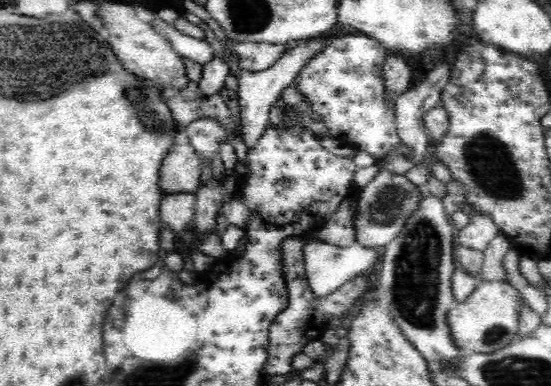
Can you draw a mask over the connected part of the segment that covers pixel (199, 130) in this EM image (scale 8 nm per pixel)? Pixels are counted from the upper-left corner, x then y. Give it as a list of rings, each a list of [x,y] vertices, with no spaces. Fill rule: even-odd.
[[[195,119],[189,123],[184,138],[195,148],[199,161],[210,161],[219,156],[219,145],[228,143],[226,129],[214,119]]]

